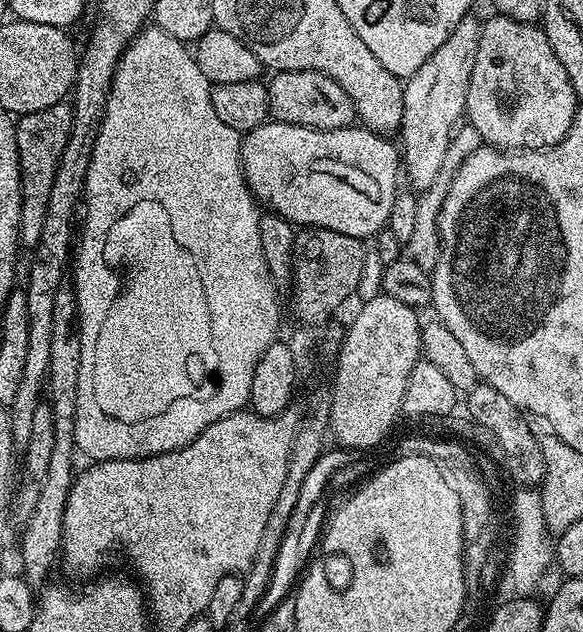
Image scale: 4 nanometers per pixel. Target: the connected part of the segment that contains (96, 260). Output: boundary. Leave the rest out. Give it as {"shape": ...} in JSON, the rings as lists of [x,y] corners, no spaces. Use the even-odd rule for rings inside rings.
{"shape":[[[157,27],[144,28],[124,51],[111,94],[107,113],[93,147],[85,190],[85,212],[81,217],[81,232],[77,237],[77,254],[73,259],[73,288],[79,304],[79,334],[81,335],[81,371],[77,379],[77,415],[75,416],[75,447],[91,463],[155,457],[191,445],[213,423],[231,413],[238,413],[250,402],[253,371],[267,348],[277,340],[279,329],[279,293],[271,278],[261,251],[259,230],[260,206],[252,195],[243,175],[243,142],[233,127],[225,127],[213,111],[213,86],[195,62],[194,52],[184,42],[173,39]]]}

